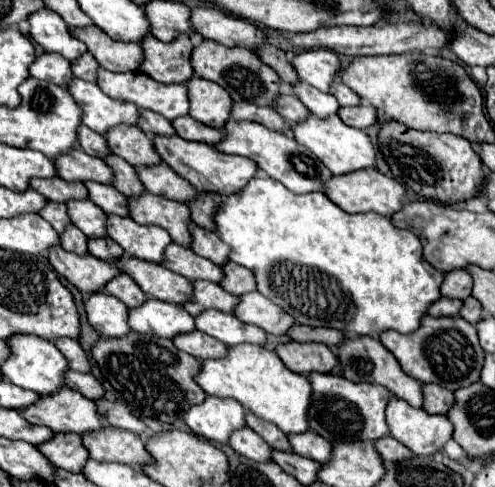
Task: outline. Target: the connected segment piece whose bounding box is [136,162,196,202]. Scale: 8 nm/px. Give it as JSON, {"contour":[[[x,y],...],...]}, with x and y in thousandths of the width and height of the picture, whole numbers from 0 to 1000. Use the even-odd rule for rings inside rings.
{"contour":[[[323,333],[315,341],[287,341],[275,345],[275,357],[287,374],[287,382],[303,398],[319,398],[356,415],[380,415],[396,402],[396,390],[372,374],[339,337]]]}

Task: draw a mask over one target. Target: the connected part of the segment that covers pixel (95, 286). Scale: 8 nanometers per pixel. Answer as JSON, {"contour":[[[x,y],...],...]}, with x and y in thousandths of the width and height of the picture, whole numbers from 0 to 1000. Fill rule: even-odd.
{"contour":[[[105,505],[105,513],[97,513],[97,538],[170,604],[202,600],[218,575],[242,563],[222,538],[198,534],[186,522],[137,522],[125,505]]]}

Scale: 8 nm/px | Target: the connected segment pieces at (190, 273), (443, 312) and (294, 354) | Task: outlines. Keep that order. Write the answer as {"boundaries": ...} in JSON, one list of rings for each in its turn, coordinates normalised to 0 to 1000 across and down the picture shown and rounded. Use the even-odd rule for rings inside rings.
{"boundaries":[[[[343,501],[331,513],[331,550],[380,571],[380,575],[424,575],[424,579],[444,579],[448,575],[448,554],[444,546],[428,542],[424,534],[392,522],[384,509],[376,505],[360,505],[360,501]]],[[[893,608],[885,620],[873,620],[873,628],[865,632],[865,645],[869,649],[913,649],[913,645],[925,645],[929,632],[933,632],[929,616]]],[[[574,702],[554,715],[554,723],[566,731],[566,739],[578,747],[578,756],[594,760],[598,768],[626,768],[626,764],[687,764],[683,760],[683,735],[679,727],[638,702]]]]}

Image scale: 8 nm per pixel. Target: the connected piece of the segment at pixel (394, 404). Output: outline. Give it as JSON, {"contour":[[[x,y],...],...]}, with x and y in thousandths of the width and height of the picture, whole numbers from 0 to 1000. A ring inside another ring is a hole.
{"contour":[[[800,813],[784,821],[780,871],[788,879],[788,895],[844,936],[893,924],[893,916],[913,899],[913,871],[901,854],[832,838],[824,825]]]}

